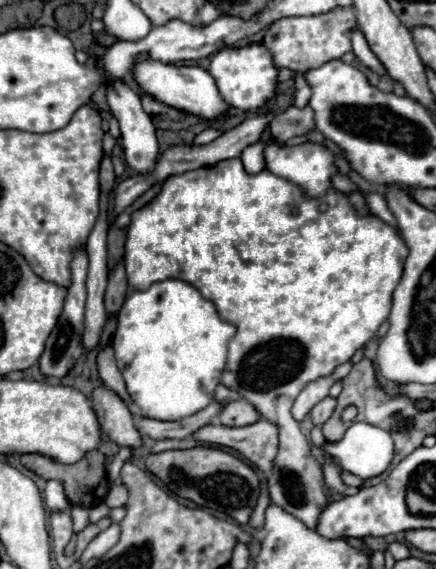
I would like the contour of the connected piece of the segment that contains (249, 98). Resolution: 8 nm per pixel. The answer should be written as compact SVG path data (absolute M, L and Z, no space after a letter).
M264 44L220 50L210 62L210 74L216 80L216 86L224 96L224 100L228 100L230 106L242 110L264 106L268 100L272 100L272 92L276 92L278 86L276 82L278 68L272 68L272 56L268 56Z

